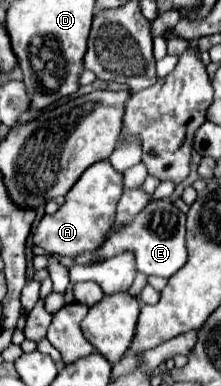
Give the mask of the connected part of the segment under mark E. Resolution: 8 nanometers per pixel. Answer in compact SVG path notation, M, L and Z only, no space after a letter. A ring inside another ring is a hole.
M161 199L157 203L149 203L119 237L111 237L103 249L103 261L121 253L133 251L137 269L143 275L157 275L157 277L171 277L187 263L187 245L185 245L185 213L181 213L171 199ZM165 213L167 213L167 231L165 231Z

